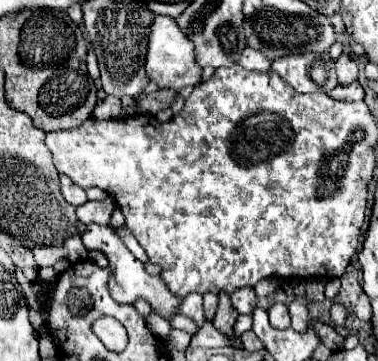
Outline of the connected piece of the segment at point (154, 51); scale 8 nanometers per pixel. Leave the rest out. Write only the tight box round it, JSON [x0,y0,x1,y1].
[146,16,202,88]

